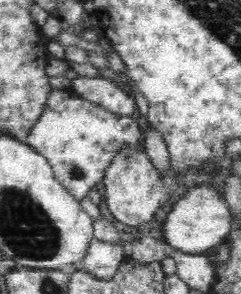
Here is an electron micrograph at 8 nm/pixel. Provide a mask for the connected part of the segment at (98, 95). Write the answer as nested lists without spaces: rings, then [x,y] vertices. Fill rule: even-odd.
[[[77,76],[71,80],[71,89],[83,99],[104,107],[117,115],[130,116],[135,111],[135,99],[129,97],[119,85],[109,78]]]

